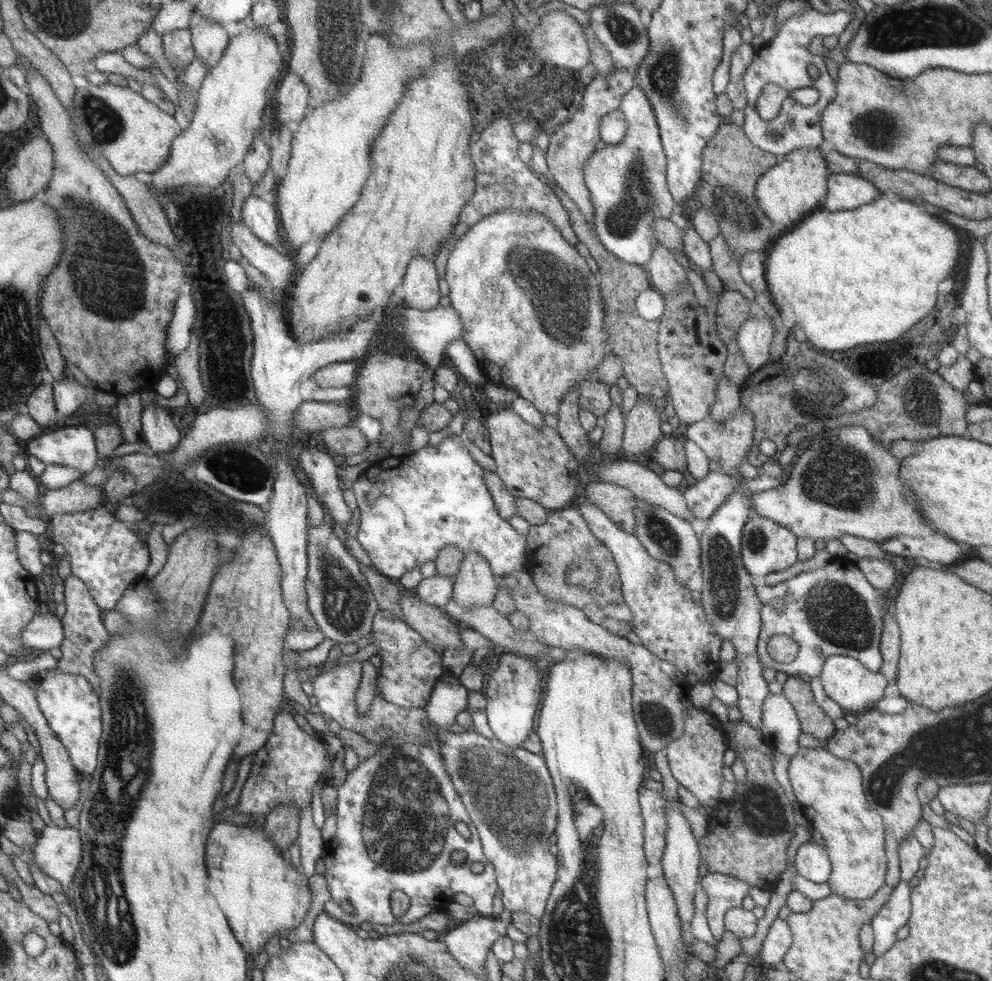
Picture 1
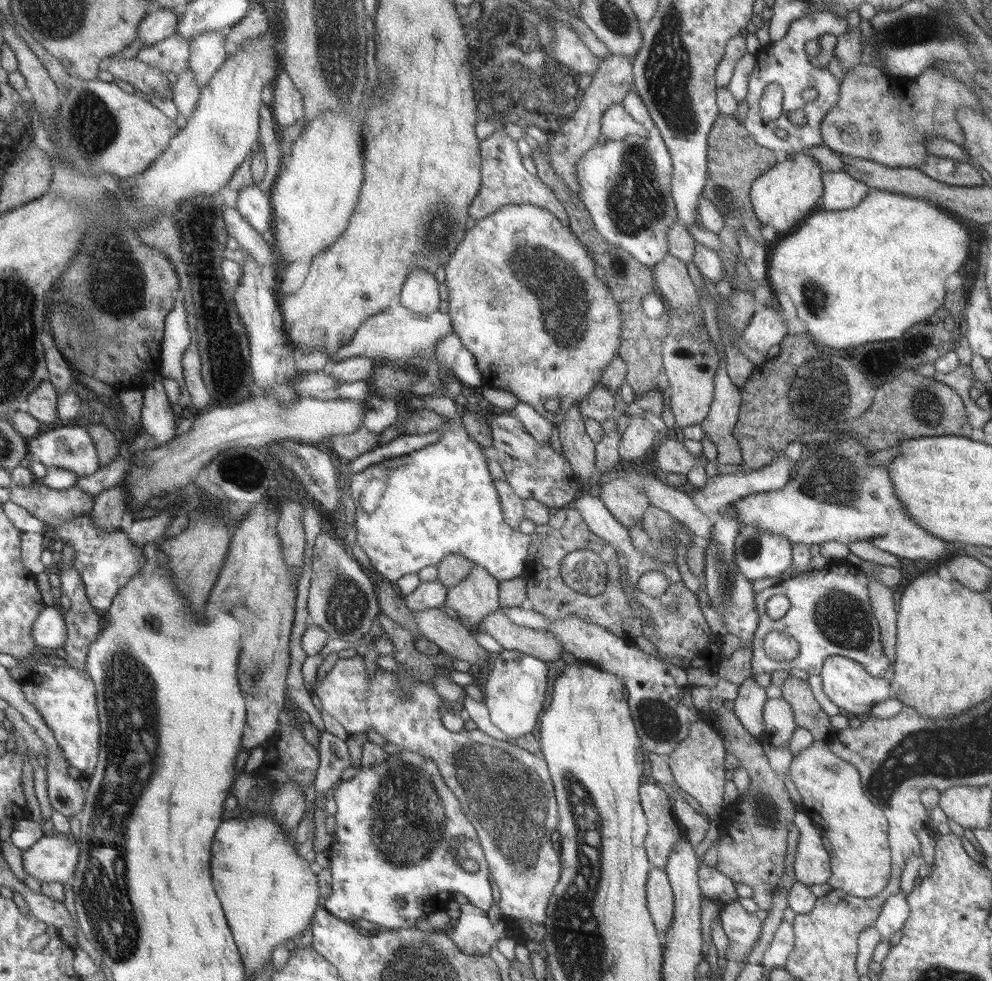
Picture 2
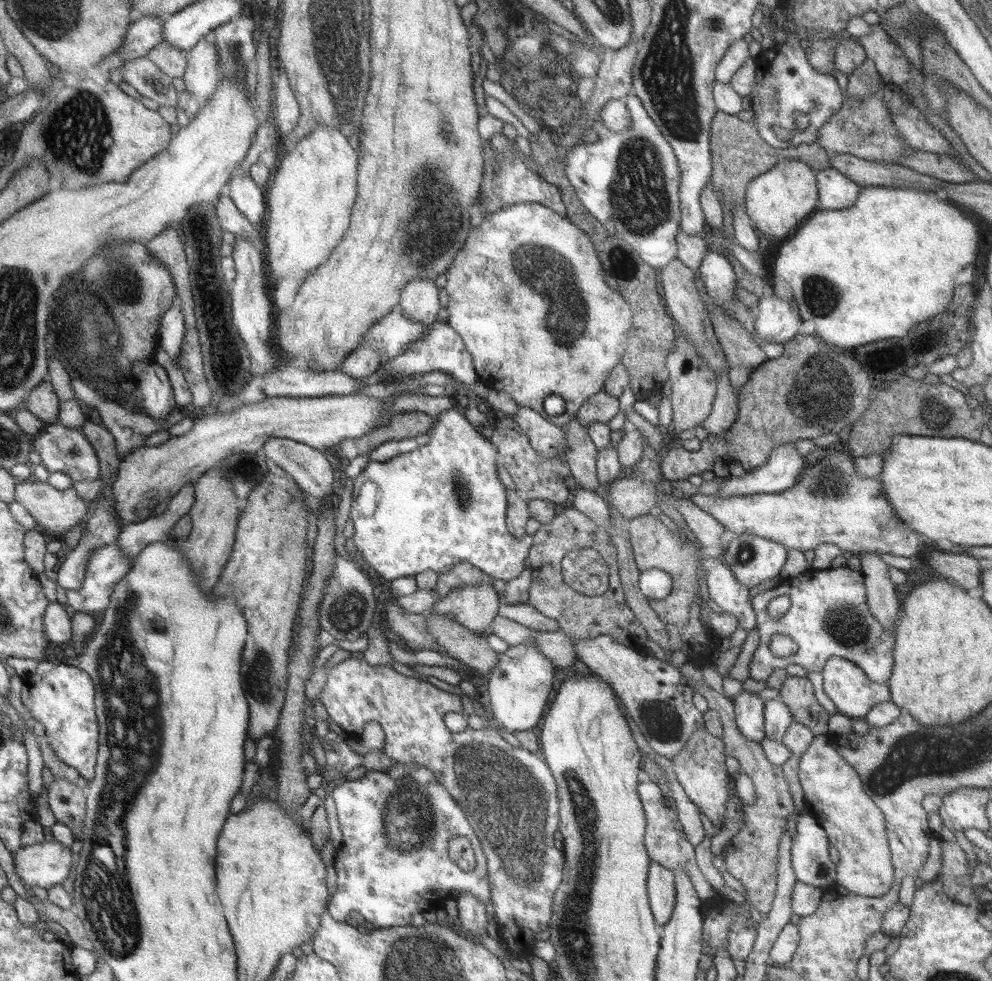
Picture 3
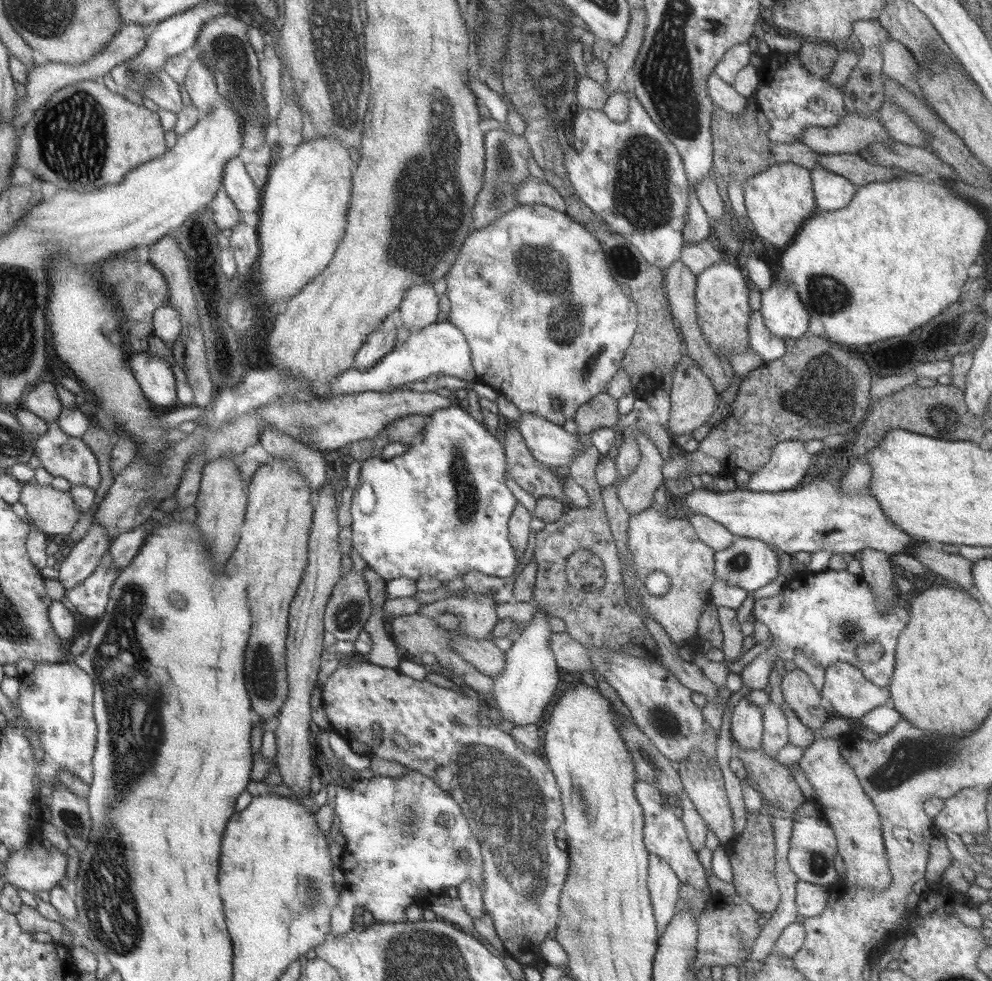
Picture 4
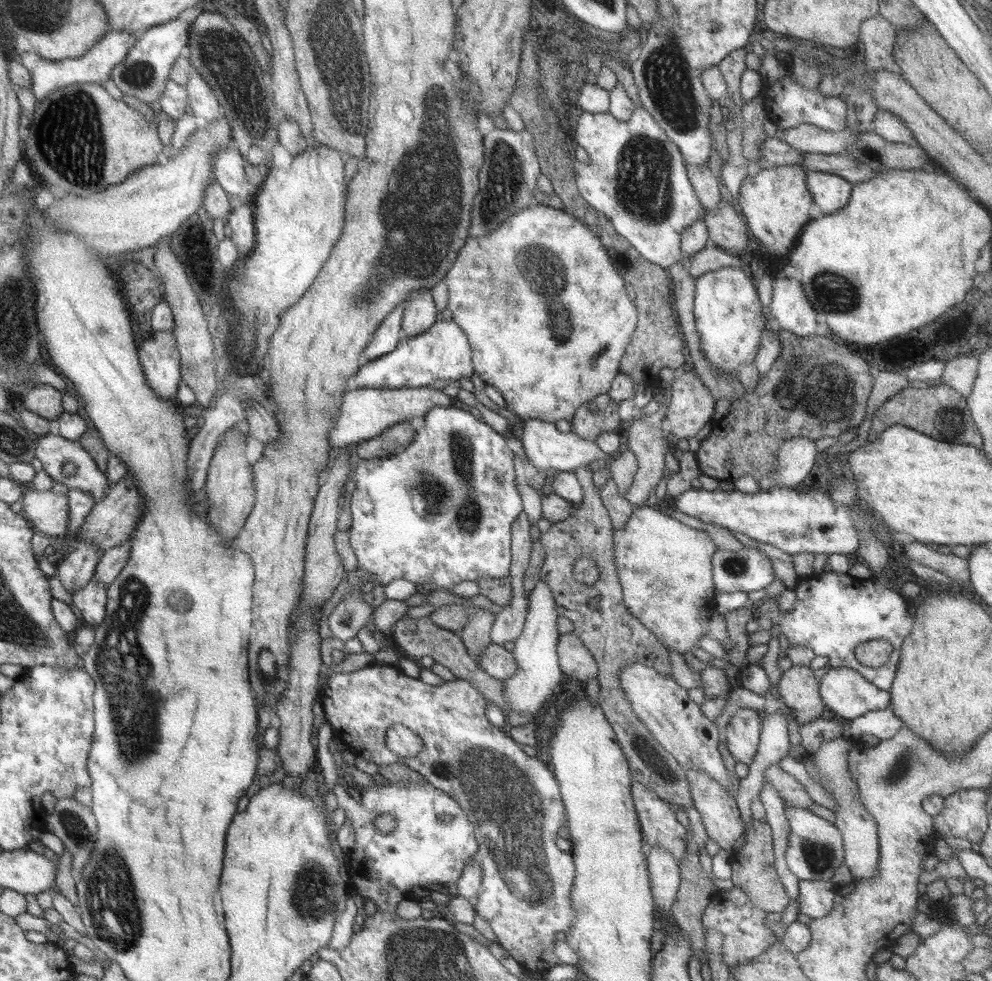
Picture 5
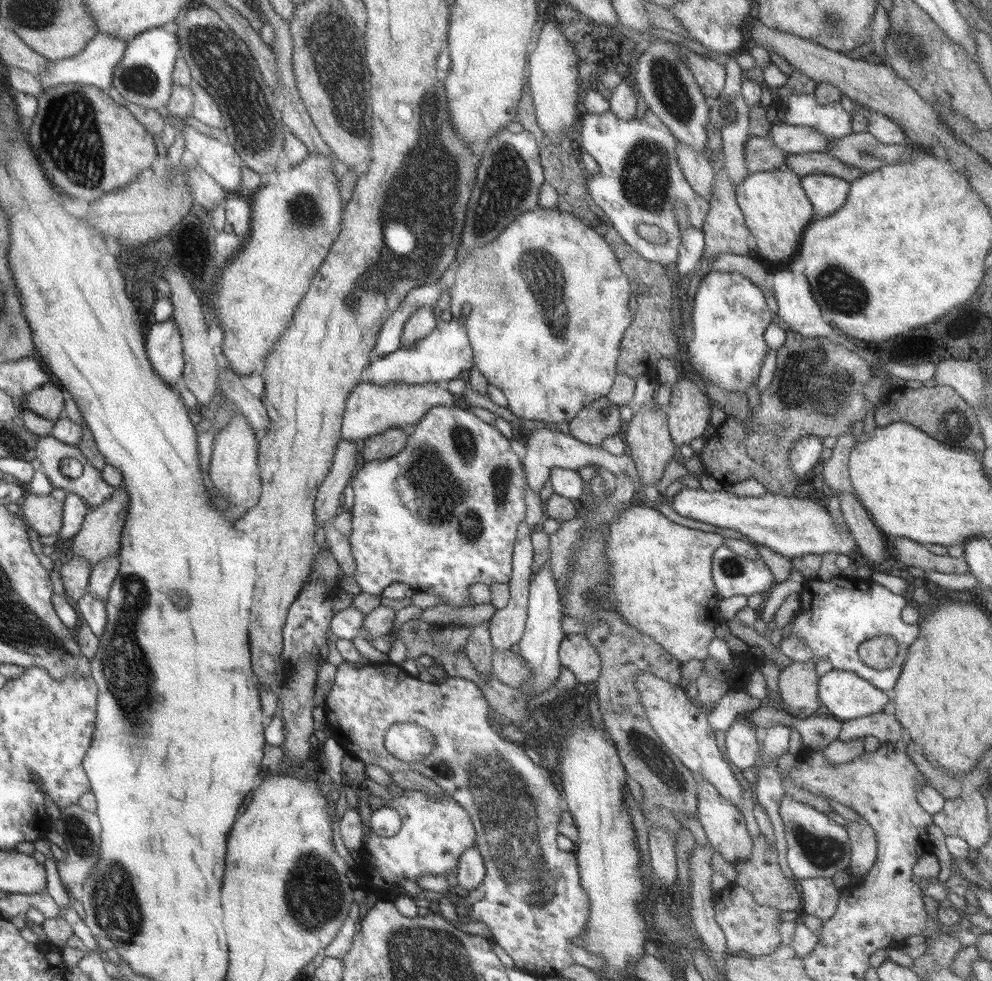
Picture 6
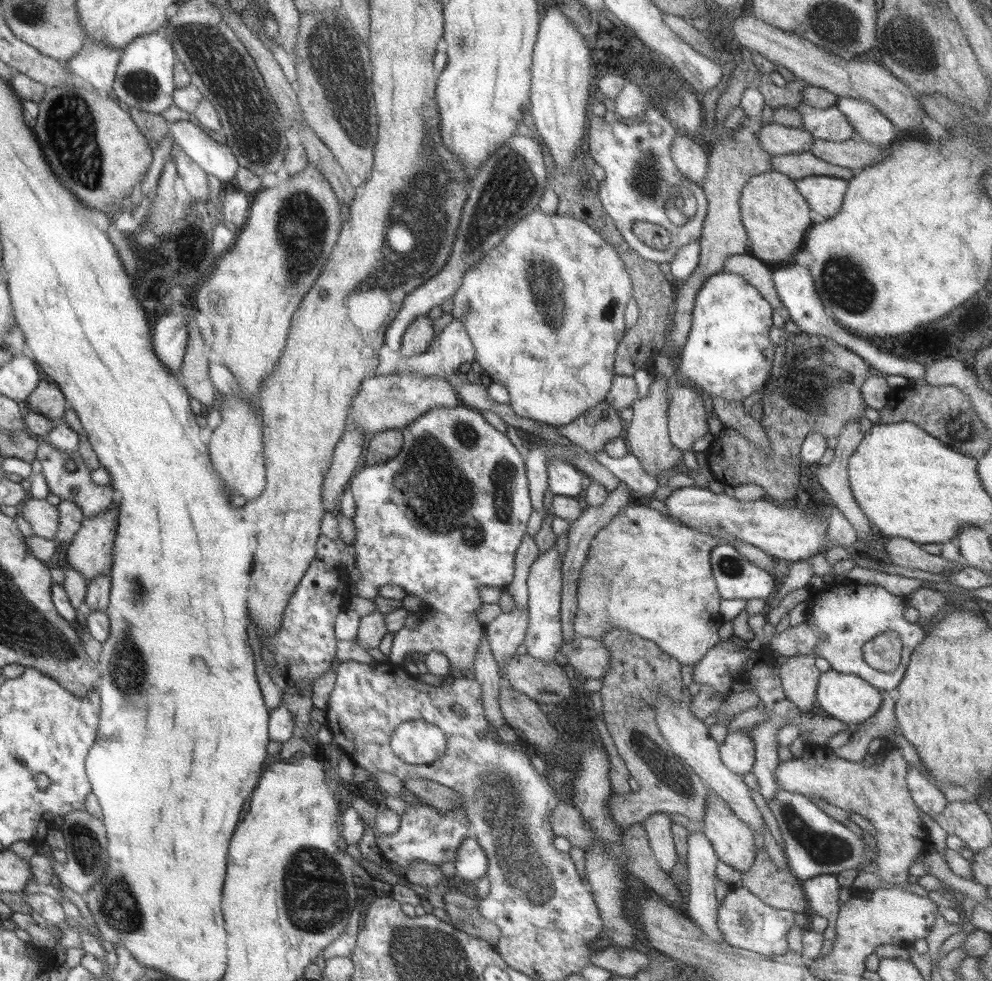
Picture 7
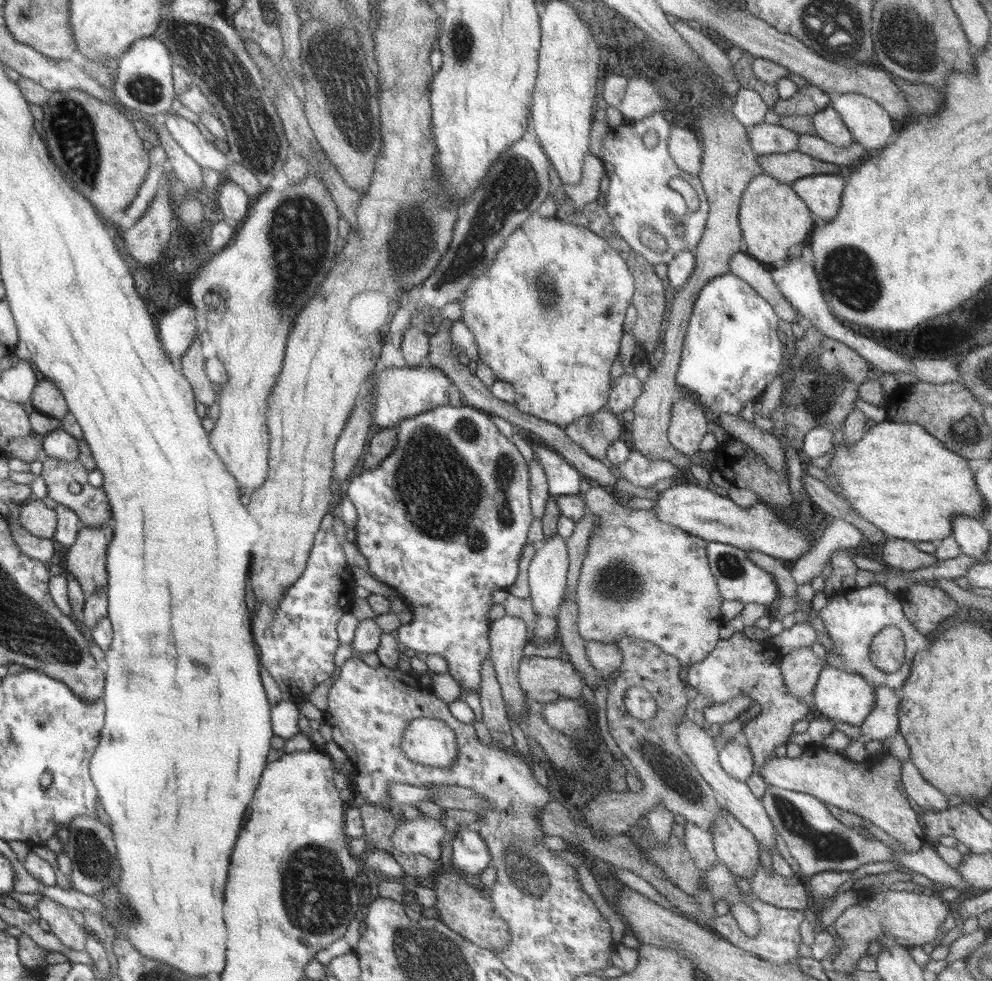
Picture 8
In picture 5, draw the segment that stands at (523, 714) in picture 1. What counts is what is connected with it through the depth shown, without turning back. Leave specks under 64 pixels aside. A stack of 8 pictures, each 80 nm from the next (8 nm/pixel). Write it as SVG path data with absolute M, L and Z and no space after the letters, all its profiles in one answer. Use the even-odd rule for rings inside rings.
M539 581L527 598L529 606L524 629L521 636L513 640L515 645L512 652L517 661L518 670L508 680L502 680L502 686L504 686L502 698L508 704L509 710L520 714L530 712L533 717L536 717L538 710L554 695L554 689L565 674L562 672L557 653L560 634L556 620L559 616L556 614L556 604L548 584Z

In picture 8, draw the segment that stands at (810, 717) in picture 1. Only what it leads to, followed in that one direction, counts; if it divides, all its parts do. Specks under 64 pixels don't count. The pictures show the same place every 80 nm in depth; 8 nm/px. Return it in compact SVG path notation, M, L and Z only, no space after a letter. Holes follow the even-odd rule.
M811 647L797 648L780 657L779 670L790 694L811 701L816 681L823 669Z

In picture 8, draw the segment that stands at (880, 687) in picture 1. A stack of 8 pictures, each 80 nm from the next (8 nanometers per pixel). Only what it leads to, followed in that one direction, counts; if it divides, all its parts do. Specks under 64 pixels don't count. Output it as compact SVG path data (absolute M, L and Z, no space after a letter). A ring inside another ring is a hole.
M828 664L820 671L810 702L816 717L860 726L874 709L876 695L874 687L864 677Z

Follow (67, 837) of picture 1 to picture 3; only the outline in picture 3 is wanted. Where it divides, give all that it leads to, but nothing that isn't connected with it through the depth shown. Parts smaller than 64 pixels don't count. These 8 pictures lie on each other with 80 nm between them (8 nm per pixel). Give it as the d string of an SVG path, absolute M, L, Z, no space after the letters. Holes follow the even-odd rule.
M56 840L23 846L12 855L18 878L31 887L62 885L70 874L72 851Z

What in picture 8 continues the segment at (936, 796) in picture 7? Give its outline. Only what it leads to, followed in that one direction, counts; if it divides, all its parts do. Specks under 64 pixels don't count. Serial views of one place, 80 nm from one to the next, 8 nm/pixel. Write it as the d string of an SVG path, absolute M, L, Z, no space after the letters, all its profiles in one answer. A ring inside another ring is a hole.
M910 760L901 761L901 782L906 794L922 809L938 812L949 807L949 799L937 788L926 782Z

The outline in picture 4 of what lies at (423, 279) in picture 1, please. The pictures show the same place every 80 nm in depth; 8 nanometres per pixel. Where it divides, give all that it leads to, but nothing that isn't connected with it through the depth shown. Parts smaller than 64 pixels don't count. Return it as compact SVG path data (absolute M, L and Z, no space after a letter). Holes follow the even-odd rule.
M430 283L409 288L398 310L400 326L413 332L434 324L438 320L438 297Z

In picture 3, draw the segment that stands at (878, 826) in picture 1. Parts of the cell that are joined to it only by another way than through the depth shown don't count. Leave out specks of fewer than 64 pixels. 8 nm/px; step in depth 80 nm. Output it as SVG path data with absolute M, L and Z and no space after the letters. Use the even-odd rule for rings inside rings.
M827 734L815 736L808 750L802 754L798 764L799 782L803 788L809 812L824 828L828 840L840 854L837 866L836 885L842 885L848 892L860 896L877 897L886 894L893 885L895 870L891 861L891 850L887 839L885 816L876 803L866 794L862 779L843 756L835 749L832 737Z

